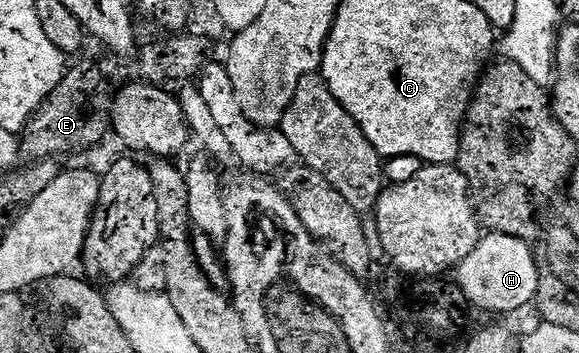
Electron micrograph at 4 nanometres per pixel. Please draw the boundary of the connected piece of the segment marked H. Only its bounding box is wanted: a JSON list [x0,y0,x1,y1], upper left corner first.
[455,232,539,313]

